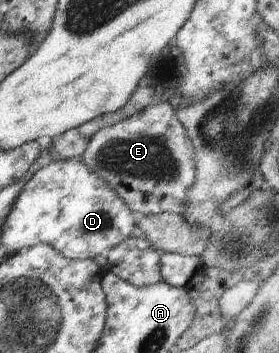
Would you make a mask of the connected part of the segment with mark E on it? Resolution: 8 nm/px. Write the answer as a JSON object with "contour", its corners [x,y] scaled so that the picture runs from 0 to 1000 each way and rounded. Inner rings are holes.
{"contour":[[[559,289],[534,295],[520,309],[495,314],[470,331],[430,343],[427,348],[394,354],[391,360],[362,363],[344,371],[330,391],[315,399],[308,425],[294,433],[294,459],[323,479],[326,487],[351,496],[384,524],[434,561],[455,586],[495,609],[570,606],[577,601],[606,601],[609,606],[652,609],[659,581],[667,578],[667,541],[685,530],[699,507],[699,453],[695,453],[695,416],[685,397],[670,388],[667,365],[642,348],[631,329],[631,312],[620,309],[609,289]]]}

